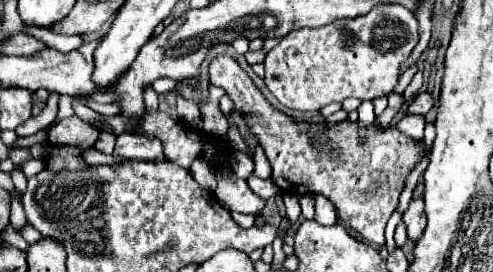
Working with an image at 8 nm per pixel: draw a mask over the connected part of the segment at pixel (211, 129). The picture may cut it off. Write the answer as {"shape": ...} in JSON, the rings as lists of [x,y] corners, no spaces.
{"shape":[[[210,85],[210,101],[200,105],[200,111],[206,119],[206,133],[208,135],[226,134],[229,129],[229,124],[220,109],[218,109],[218,99],[224,95],[224,89],[218,89],[216,85]]]}

